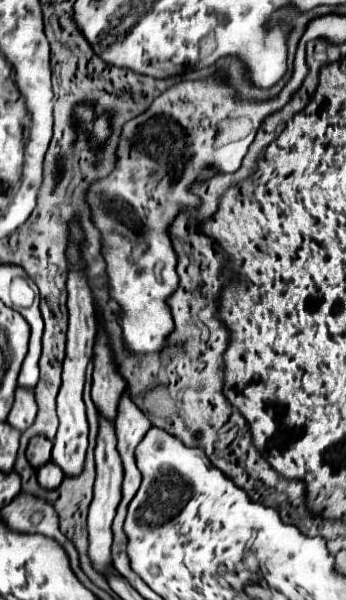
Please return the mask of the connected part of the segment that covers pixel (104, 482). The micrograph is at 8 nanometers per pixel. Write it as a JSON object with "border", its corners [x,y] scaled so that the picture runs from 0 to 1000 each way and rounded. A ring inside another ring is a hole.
{"border":[[[286,693],[286,723],[275,743],[275,777],[280,777],[280,800],[275,800],[275,830],[257,847],[257,930],[269,943],[298,953],[321,940],[321,870],[332,863],[332,847],[350,837],[350,803],[355,803],[355,777],[338,753],[338,727],[332,727],[332,703]]]}

